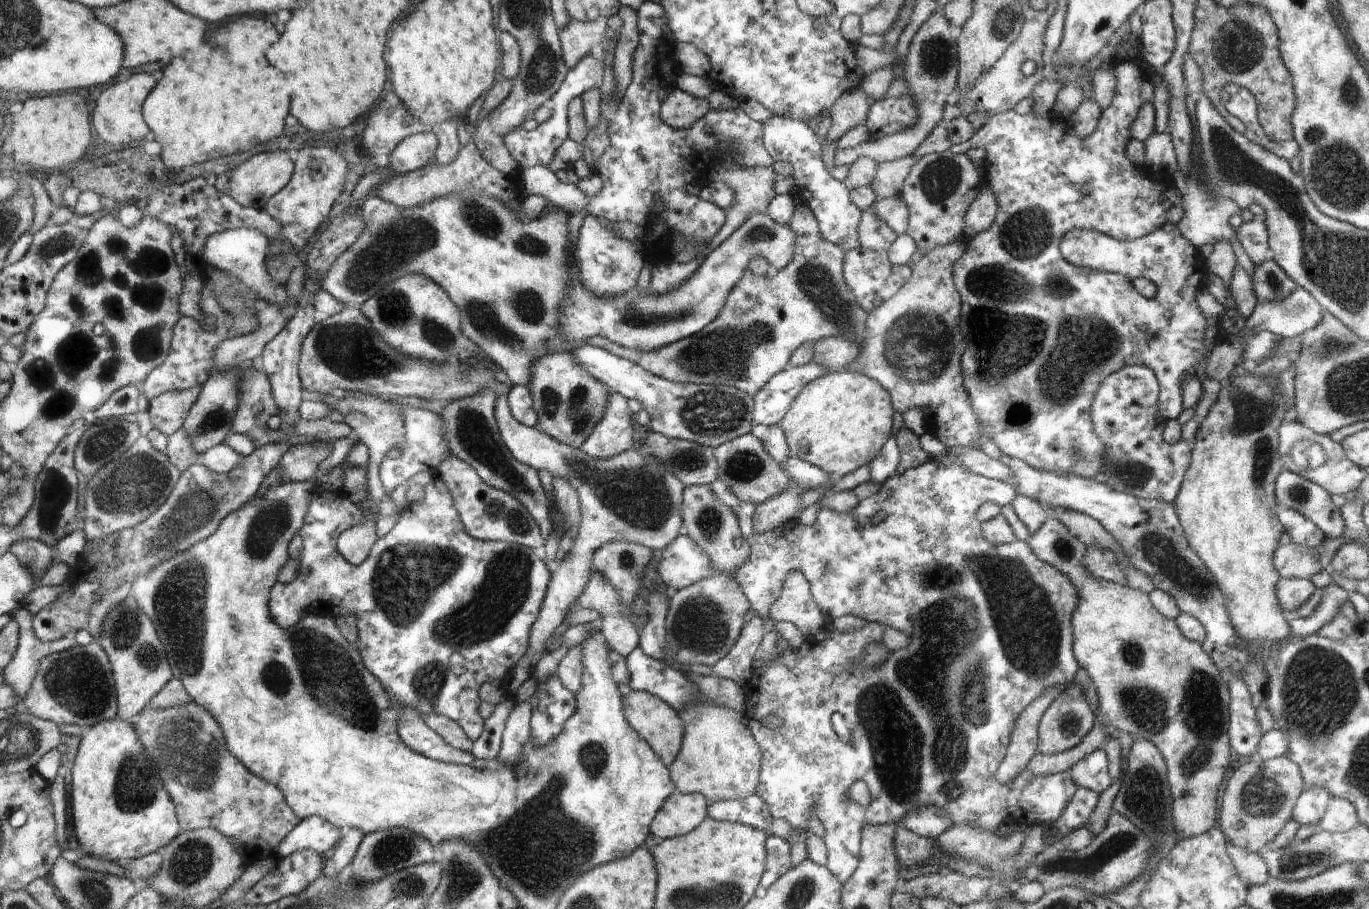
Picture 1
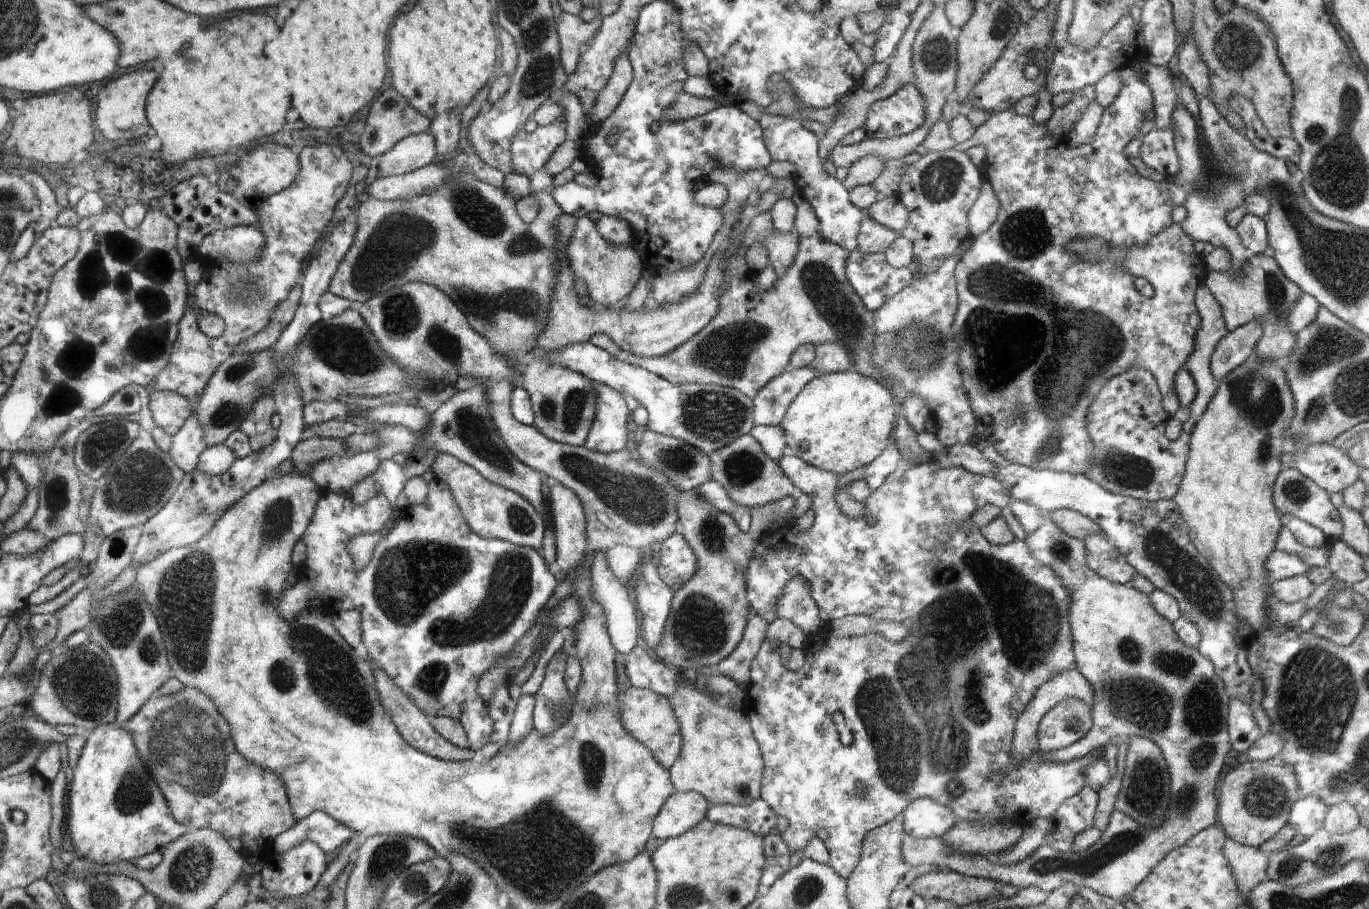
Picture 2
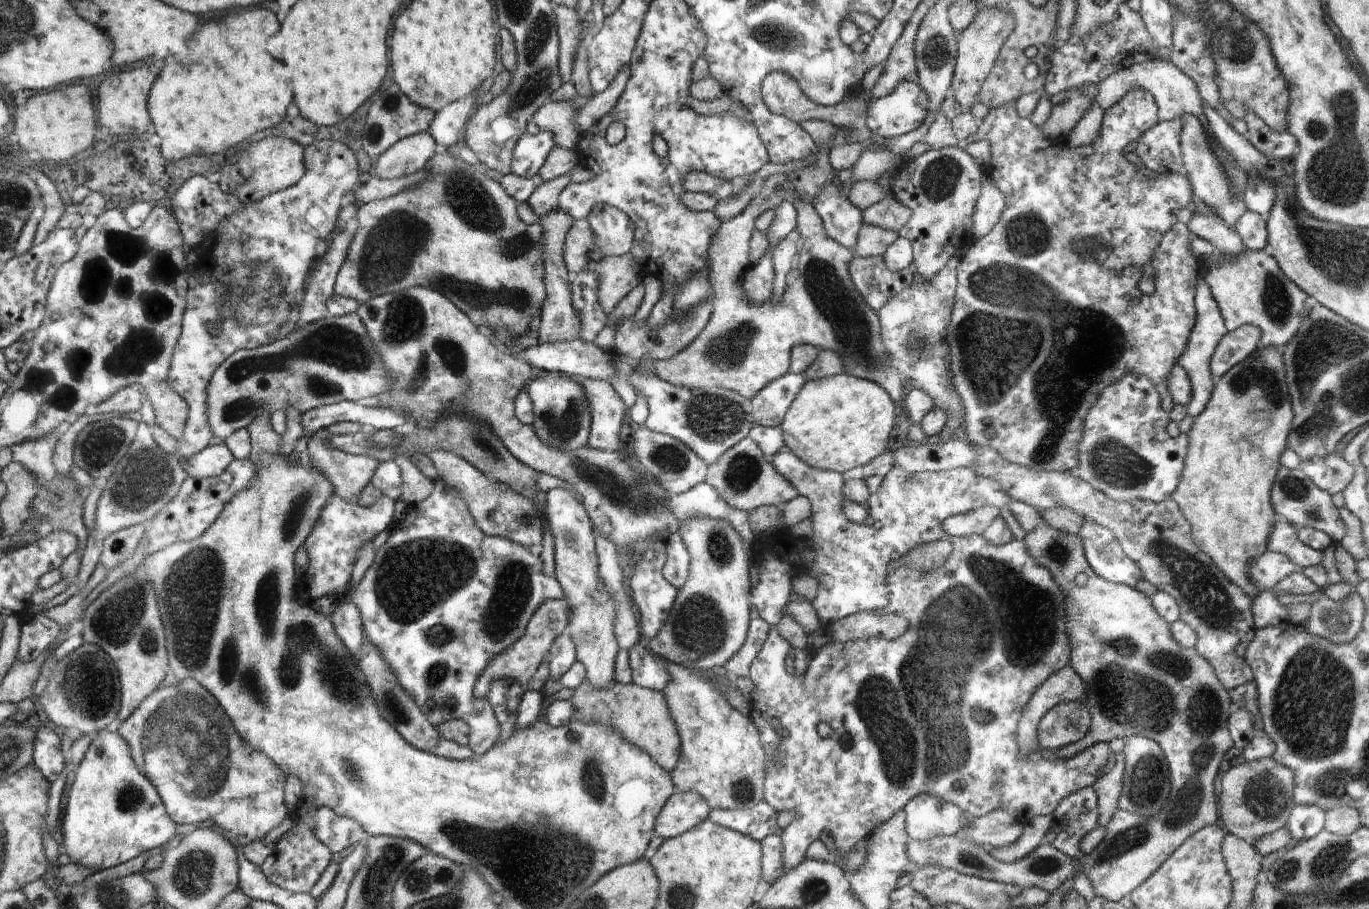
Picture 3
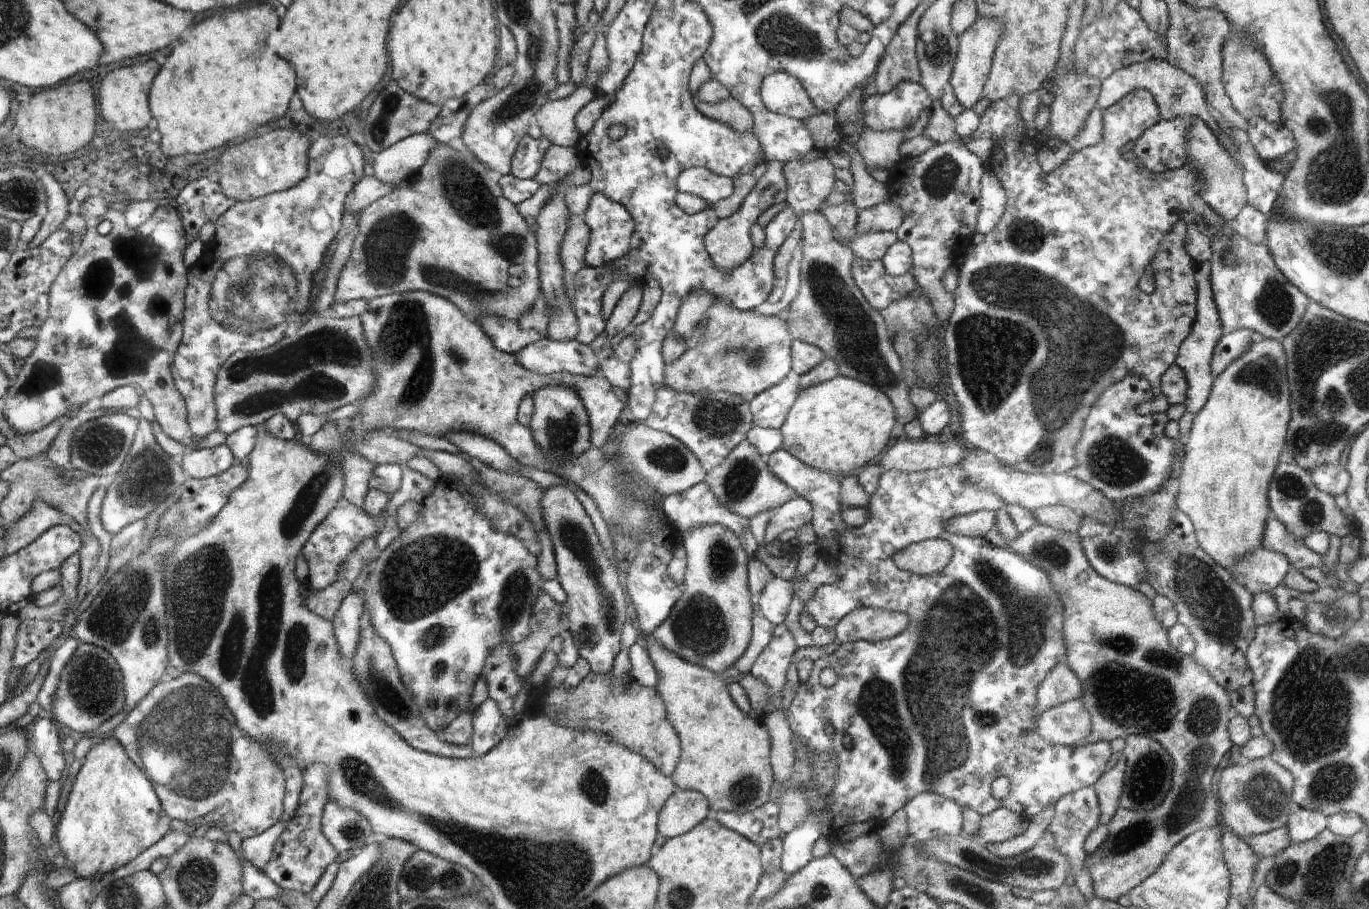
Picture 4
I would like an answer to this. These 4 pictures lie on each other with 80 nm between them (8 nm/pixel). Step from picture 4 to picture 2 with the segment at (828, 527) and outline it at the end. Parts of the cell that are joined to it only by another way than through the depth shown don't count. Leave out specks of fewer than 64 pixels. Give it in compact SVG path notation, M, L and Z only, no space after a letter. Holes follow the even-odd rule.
M753 425L751 428L751 431L749 432L759 443L760 446L762 447L762 450L768 455L768 458L771 458L774 460L774 462L777 462L784 471L784 474L790 478L791 481L793 481L793 485L796 486L796 488L800 488L800 490L804 494L808 494L808 496L813 496L812 497L812 508L814 509L815 512L815 517L814 517L814 523L812 524L812 527L802 533L802 532L794 532L791 528L787 528L783 533L777 532L777 534L780 534L780 537L777 542L774 542L773 544L770 544L770 541L764 540L762 542L759 542L756 546L755 549L753 550L753 556L748 562L748 568L746 568L746 596L749 600L749 606L752 609L753 613L756 613L760 615L767 623L771 623L772 621L776 620L777 618L777 608L776 608L776 600L780 598L780 594L782 594L782 590L785 587L785 584L792 580L792 578L802 575L804 579L807 580L808 584L810 584L812 590L811 590L811 595L812 598L814 599L814 602L818 605L819 611L820 611L820 618L822 621L831 621L833 619L841 619L842 617L848 616L848 615L870 615L874 619L893 619L897 621L901 621L902 623L905 624L906 626L909 626L909 633L906 635L906 638L904 640L901 640L900 642L895 642L893 643L892 641L887 641L884 640L883 638L877 638L876 635L868 635L868 636L862 636L862 637L854 637L854 638L848 638L848 639L841 639L838 638L834 633L828 634L828 632L824 632L823 630L820 630L818 633L809 635L807 637L807 642L803 646L803 650L805 652L805 659L806 662L797 670L793 671L792 669L787 669L783 666L781 662L781 654L780 654L780 644L781 642L778 642L778 640L774 640L771 638L766 637L762 644L760 644L760 648L758 652L756 653L756 656L752 659L751 666L750 666L750 680L748 682L749 686L746 691L746 696L745 700L742 702L743 704L743 711L748 715L748 718L750 719L750 726L751 729L753 730L755 739L758 741L759 744L759 749L761 750L761 755L763 758L763 775L761 778L761 798L766 801L766 804L770 806L770 808L777 814L778 817L784 817L789 820L789 825L788 828L780 835L771 835L768 834L763 838L763 847L764 847L764 856L765 856L765 865L763 868L763 871L761 872L761 879L759 880L759 886L758 888L762 890L767 890L769 889L772 884L774 884L785 872L788 872L788 870L791 869L791 864L789 861L790 855L792 853L795 853L796 851L802 851L807 847L807 844L812 840L812 838L817 836L817 832L820 830L820 828L824 828L826 832L828 832L828 842L825 843L825 845L828 847L829 850L829 855L830 855L830 860L829 860L829 866L832 867L842 878L847 879L848 876L850 876L850 873L856 868L856 865L858 864L859 858L861 857L861 846L864 840L864 837L866 836L867 832L870 832L871 830L874 830L876 827L882 826L884 823L890 822L895 816L898 816L898 814L903 813L903 825L904 825L904 830L906 833L909 835L912 835L913 837L919 838L919 839L929 839L932 837L942 837L943 834L946 834L948 830L956 824L956 821L959 820L964 820L964 822L992 822L992 821L1005 821L1008 824L1014 823L1015 825L1022 825L1025 826L1027 823L1031 823L1033 820L1036 820L1038 817L1042 818L1047 818L1051 819L1053 818L1054 814L1056 814L1056 809L1058 806L1060 806L1061 802L1064 802L1067 798L1070 798L1071 796L1074 796L1079 790L1082 790L1084 786L1088 785L1092 790L1095 790L1098 792L1099 788L1102 788L1102 786L1106 786L1108 782L1110 782L1110 778L1112 778L1112 775L1110 774L1110 769L1107 767L1107 762L1103 758L1103 750L1105 748L1098 747L1095 748L1093 751L1088 752L1086 756L1082 756L1081 759L1078 760L1072 760L1072 762L1069 762L1068 764L1048 764L1048 760L1043 759L1042 753L1034 753L1032 754L1032 757L1029 760L1022 760L1019 764L1012 764L1010 762L1010 754L1011 754L1011 746L1013 743L1013 736L1014 736L1014 729L1015 729L1015 722L1017 719L1017 715L1020 715L1021 712L1024 712L1024 709L1026 706L1028 706L1028 703L1034 698L1034 695L1036 694L1036 691L1043 685L1046 684L1050 679L1053 679L1054 677L1057 677L1058 675L1061 674L1062 671L1065 671L1067 668L1070 668L1074 666L1074 655L1073 655L1073 646L1072 646L1072 635L1071 635L1071 630L1070 630L1070 623L1069 623L1069 618L1068 618L1068 611L1069 611L1069 606L1071 603L1070 600L1070 592L1068 592L1065 588L1064 585L1061 583L1061 580L1054 574L1054 571L1051 568L1048 568L1047 566L1044 566L1036 557L1033 556L1031 550L1029 549L1028 543L1026 541L1018 541L1014 540L1012 542L1009 542L1008 544L1005 545L993 545L984 538L984 535L980 532L980 528L974 526L970 522L971 516L974 514L974 511L977 508L986 506L987 504L991 504L994 506L997 506L998 508L1003 509L1004 507L1008 506L1010 499L1012 498L1011 492L1009 488L1006 488L1001 481L999 481L995 476L988 476L988 475L979 475L978 473L971 473L970 471L967 471L965 468L962 467L950 467L947 469L934 469L932 467L932 464L922 464L922 465L915 465L912 468L906 468L906 470L900 471L898 470L899 462L901 459L900 456L900 451L897 448L897 445L887 445L884 450L870 463L868 466L863 467L863 479L866 480L866 484L870 486L870 496L867 498L867 500L864 502L865 506L865 514L864 516L860 516L860 518L853 518L853 517L848 517L845 514L842 514L840 512L840 509L838 508L838 505L836 504L835 501L835 491L830 487L832 478L829 475L829 473L825 470L816 468L815 466L806 464L803 460L800 460L796 455L794 454L784 454L784 448L786 448L786 440L784 438L784 431L781 425ZM834 712L842 712L842 714L846 718L846 723L847 726L851 729L851 732L853 733L853 741L849 746L844 746L840 742L840 737L838 736L838 731L836 730L836 725L834 724L834 720L832 719L832 715Z

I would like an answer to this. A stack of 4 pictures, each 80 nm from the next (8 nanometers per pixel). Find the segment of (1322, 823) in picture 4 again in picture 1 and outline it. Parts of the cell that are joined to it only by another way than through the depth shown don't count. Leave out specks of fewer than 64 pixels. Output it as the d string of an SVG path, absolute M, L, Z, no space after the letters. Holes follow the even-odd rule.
M1310 786L1296 800L1292 819L1304 826L1308 826L1308 824L1319 824L1330 800L1331 797L1326 792L1326 788Z

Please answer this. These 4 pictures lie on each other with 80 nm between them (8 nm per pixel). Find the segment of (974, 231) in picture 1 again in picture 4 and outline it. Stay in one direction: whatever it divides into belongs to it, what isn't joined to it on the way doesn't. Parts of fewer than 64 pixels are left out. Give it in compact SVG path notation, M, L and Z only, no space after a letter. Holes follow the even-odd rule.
M984 170L981 177L980 197L978 198L980 212L978 212L975 232L984 236L992 232L1002 216L1005 215L1006 204L1006 192L1004 192L998 178L991 170Z

